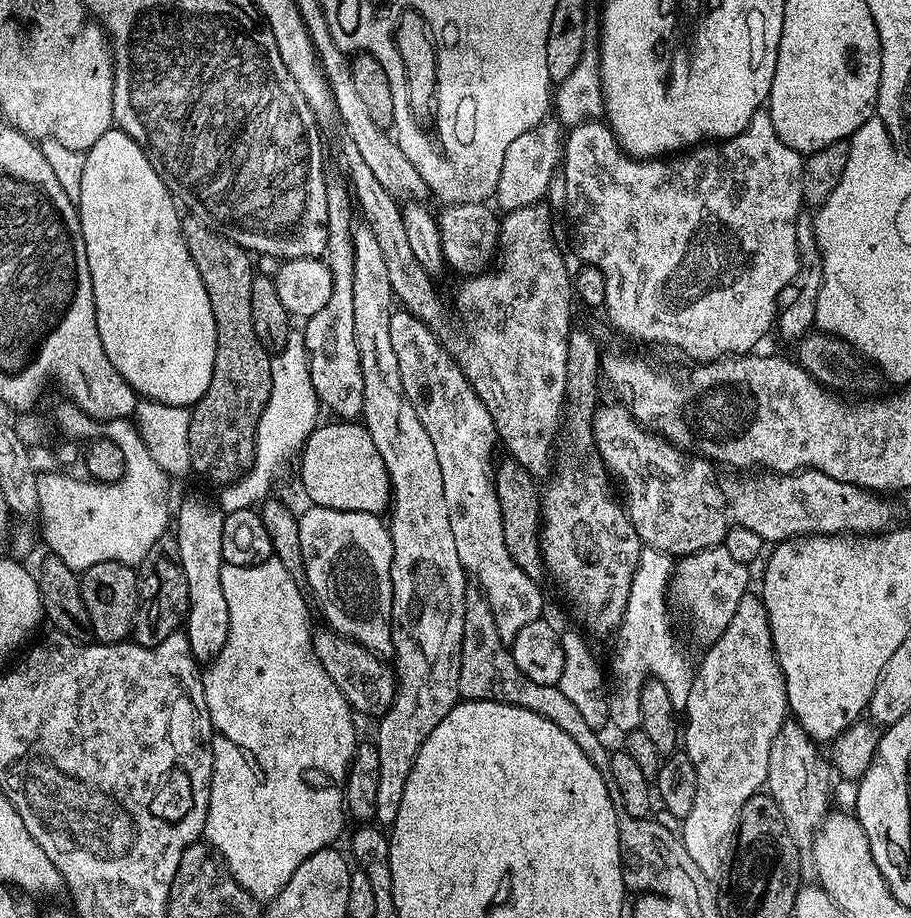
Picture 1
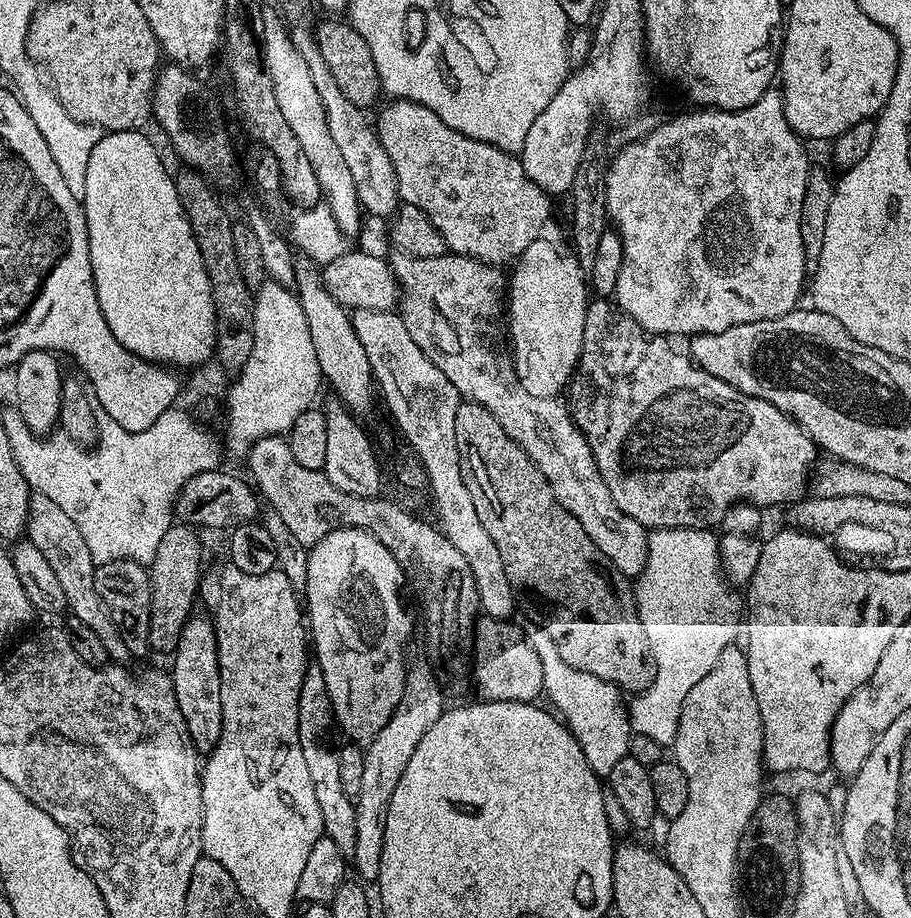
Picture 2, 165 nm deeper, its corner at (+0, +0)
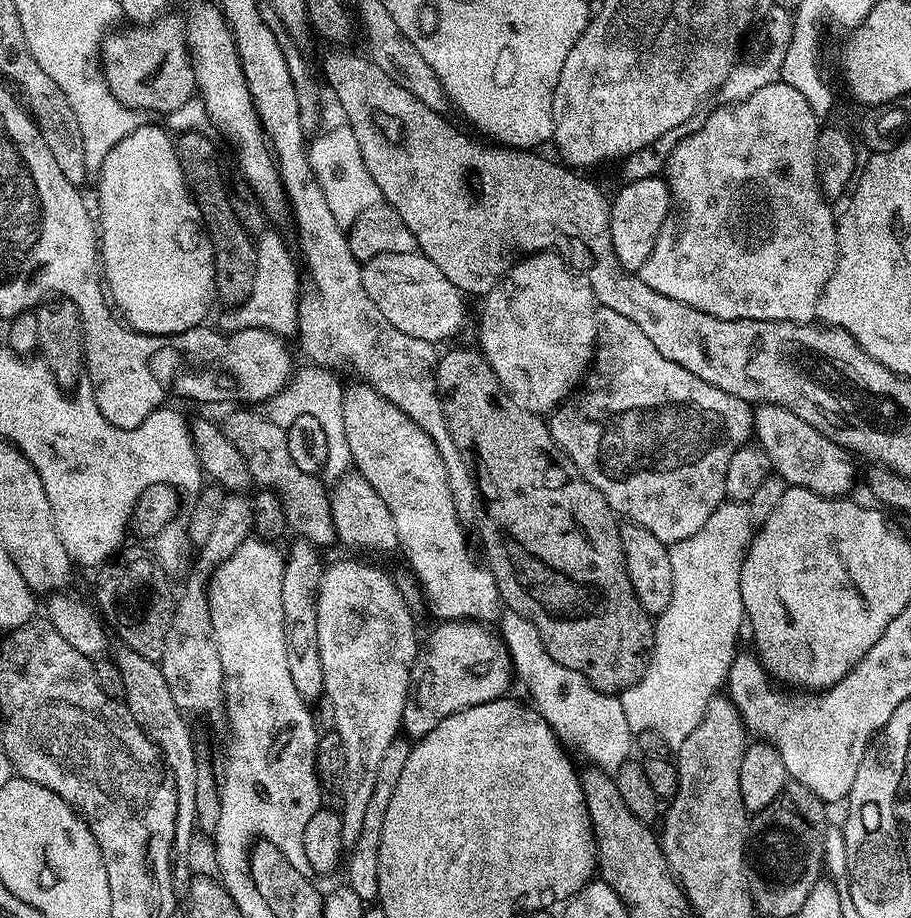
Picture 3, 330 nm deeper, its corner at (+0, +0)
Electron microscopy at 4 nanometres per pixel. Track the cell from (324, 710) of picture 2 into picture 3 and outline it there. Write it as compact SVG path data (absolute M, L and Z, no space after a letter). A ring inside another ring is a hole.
M303 538L293 539L292 549L287 549L282 578L282 614L284 615L284 641L286 642L286 665L290 666L290 678L302 694L302 698L315 702L324 696L324 679L322 678L322 654L318 654L318 590L324 573L325 561L320 561L317 545Z

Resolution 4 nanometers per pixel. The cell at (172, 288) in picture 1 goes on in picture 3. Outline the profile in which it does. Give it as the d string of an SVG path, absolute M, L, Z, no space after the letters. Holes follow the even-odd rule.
M143 123L129 136L122 138L122 142L114 146L110 154L106 154L106 162L98 173L98 247L107 295L127 327L134 332L145 332L148 336L175 338L207 321L204 319L212 308L212 300L214 304L217 299L216 252L212 248L207 227L200 218L196 201L192 199L192 189L182 174L173 137L168 137L169 133L161 128Z

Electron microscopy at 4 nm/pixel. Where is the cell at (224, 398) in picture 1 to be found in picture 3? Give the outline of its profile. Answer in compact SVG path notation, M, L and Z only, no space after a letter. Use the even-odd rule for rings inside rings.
M200 130L181 131L174 140L176 153L182 174L192 189L192 199L196 201L200 218L207 227L212 248L216 252L216 295L219 303L239 306L248 301L256 285L256 245L251 239L248 241L245 221L240 220L230 206L230 188L227 183L224 185L224 176L216 161L216 148L211 138L204 134Z

